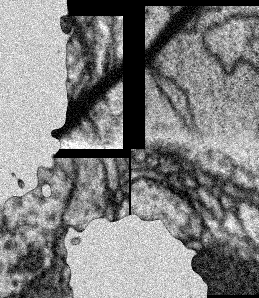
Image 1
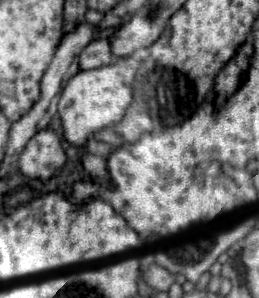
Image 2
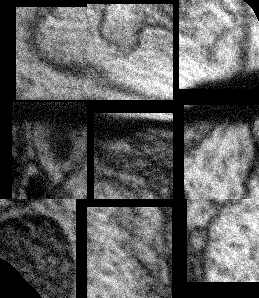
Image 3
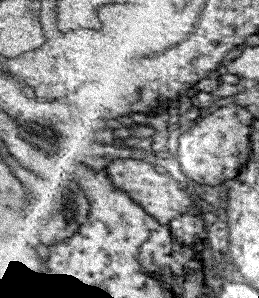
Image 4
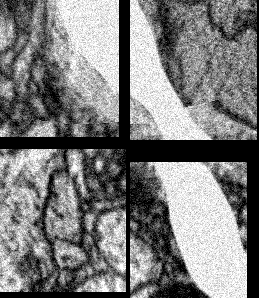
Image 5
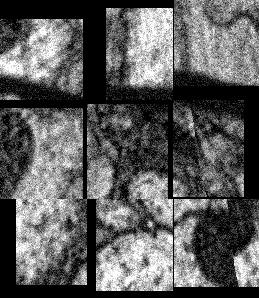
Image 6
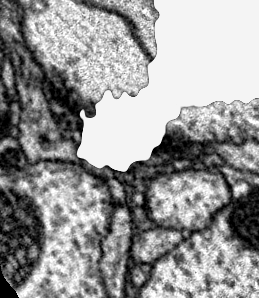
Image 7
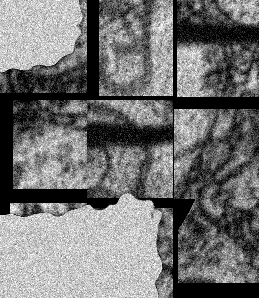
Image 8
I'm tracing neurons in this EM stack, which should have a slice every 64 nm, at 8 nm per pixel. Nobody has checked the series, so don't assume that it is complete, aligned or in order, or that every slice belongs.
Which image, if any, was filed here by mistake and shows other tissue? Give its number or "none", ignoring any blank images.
2

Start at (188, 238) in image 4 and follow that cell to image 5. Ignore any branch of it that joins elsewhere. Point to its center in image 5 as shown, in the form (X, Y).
(66, 255)

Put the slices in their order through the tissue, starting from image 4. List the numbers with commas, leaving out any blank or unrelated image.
4, 1, 5, 8, 6, 3, 7

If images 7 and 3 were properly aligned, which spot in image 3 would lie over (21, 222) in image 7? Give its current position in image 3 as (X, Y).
(45, 243)

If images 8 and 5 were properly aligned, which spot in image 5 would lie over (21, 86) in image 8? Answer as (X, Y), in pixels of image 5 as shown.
(103, 267)

